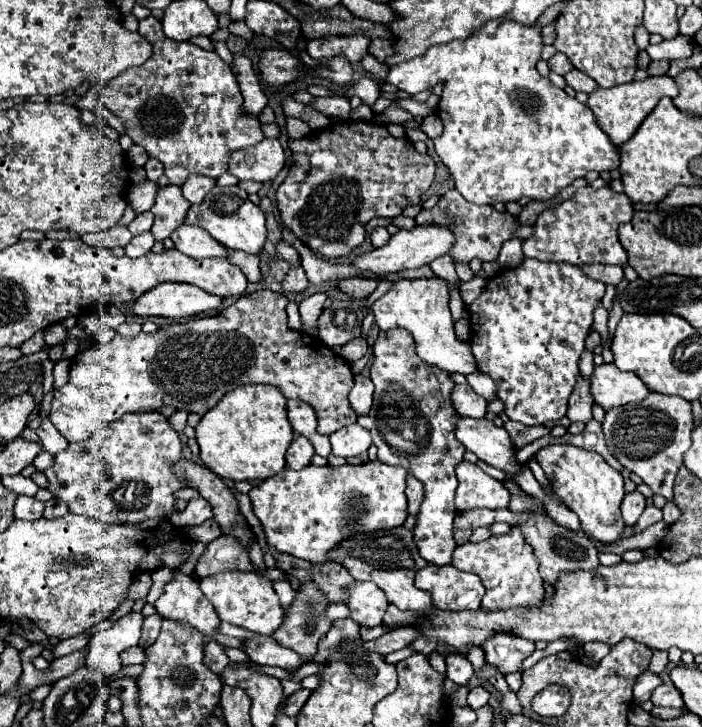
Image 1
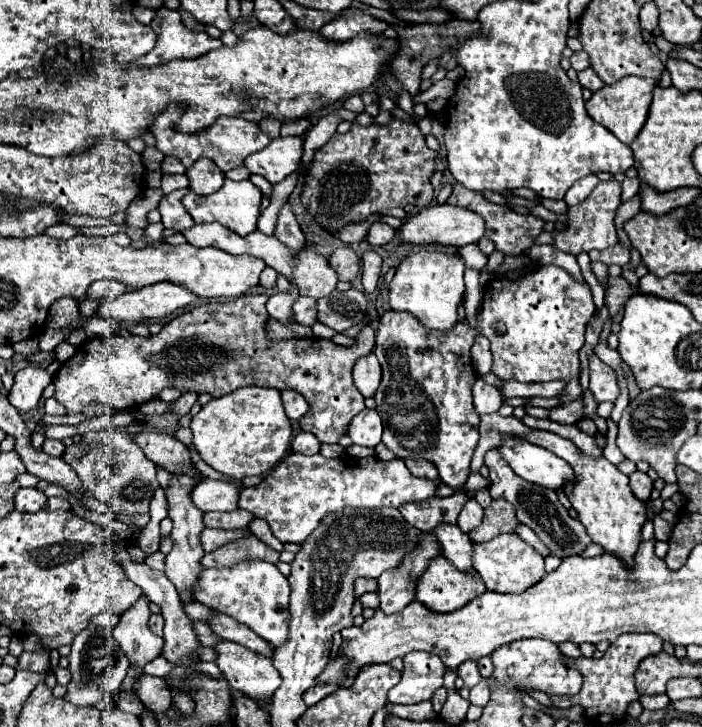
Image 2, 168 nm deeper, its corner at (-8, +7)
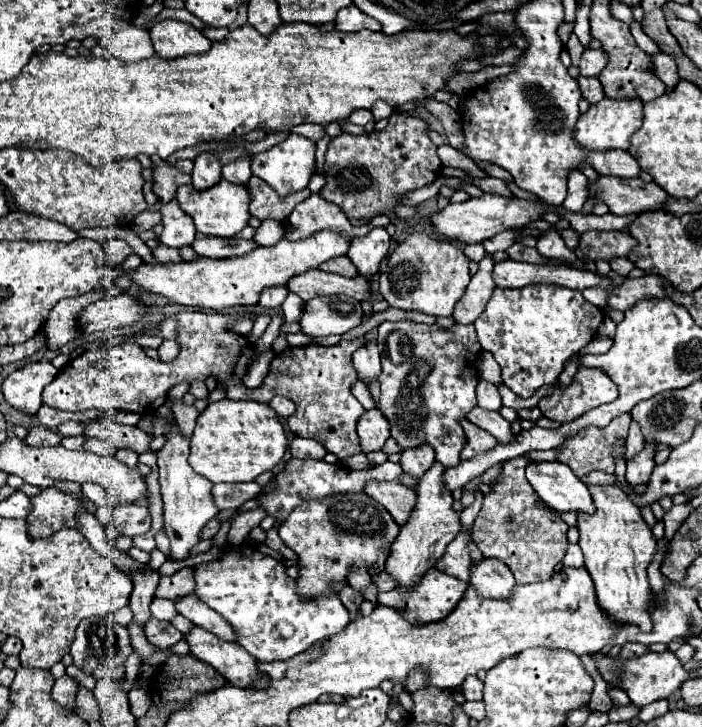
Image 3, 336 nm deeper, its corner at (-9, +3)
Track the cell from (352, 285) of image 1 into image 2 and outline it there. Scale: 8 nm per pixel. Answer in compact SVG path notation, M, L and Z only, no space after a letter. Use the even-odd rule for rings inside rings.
M337 249L331 257L329 257L329 265L335 269L335 273L339 275L341 281L353 281L357 277L357 255L349 249Z

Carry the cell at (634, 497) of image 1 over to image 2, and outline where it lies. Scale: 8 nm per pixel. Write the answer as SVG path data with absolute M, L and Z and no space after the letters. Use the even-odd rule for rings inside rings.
M635 471L633 475L629 475L629 479L631 479L631 491L633 491L633 495L639 501L647 501L649 495L651 495L651 489L653 489L653 481L649 479L649 475L641 473L641 471Z

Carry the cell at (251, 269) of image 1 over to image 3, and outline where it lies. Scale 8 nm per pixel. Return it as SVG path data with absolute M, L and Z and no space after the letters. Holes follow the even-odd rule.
M280 287L280 289L266 289L266 293L262 293L260 297L260 307L264 309L276 309L282 305L282 301L286 299L288 289Z

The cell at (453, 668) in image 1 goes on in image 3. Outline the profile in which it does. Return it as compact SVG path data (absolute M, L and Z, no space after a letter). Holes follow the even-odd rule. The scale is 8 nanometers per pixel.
M468 677L462 683L462 693L466 697L466 701L480 701L482 699L482 681L478 677Z

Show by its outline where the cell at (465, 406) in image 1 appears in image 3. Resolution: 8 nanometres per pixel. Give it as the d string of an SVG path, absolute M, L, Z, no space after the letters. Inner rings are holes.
M488 381L478 383L478 407L482 407L482 409L500 409L502 407L500 393L494 383L488 383Z

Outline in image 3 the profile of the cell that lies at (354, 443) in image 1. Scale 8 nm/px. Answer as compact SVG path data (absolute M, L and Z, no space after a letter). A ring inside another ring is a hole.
M378 409L366 411L358 421L358 437L360 437L364 453L380 451L384 447L386 439L390 437L388 419Z

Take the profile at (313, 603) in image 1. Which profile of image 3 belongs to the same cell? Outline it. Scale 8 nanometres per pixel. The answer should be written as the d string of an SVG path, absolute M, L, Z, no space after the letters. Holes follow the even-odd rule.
M364 491L334 493L322 501L300 503L278 529L282 541L298 555L302 571L298 577L298 591L306 597L330 591L330 581L344 581L350 567L384 563L382 547L390 547L400 533L400 525L390 513L378 505Z

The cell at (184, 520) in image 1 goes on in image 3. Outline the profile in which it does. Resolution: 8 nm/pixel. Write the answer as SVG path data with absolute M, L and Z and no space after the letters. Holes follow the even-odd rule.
M256 481L250 483L238 483L238 485L214 485L214 503L218 509L238 509L246 501L258 497L262 487Z

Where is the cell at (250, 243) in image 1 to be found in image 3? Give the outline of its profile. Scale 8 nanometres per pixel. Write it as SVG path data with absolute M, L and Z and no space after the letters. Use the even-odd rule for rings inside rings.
M220 179L214 187L204 191L196 191L192 185L182 185L176 191L176 199L180 203L180 209L192 217L196 231L206 237L232 237L242 231L250 219L246 187L230 183L226 179Z

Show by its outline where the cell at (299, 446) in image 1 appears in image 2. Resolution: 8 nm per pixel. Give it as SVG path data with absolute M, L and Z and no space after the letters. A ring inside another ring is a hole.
M301 431L291 443L291 449L303 455L315 455L319 453L319 447L321 447L321 441L313 433L307 433L307 431Z

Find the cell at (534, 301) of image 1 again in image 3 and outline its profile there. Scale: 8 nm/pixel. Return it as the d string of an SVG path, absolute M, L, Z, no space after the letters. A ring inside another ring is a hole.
M536 283L522 289L494 289L474 327L482 351L490 351L500 365L504 385L526 399L542 385L558 383L566 361L596 337L604 317L604 311L588 303L580 291Z

